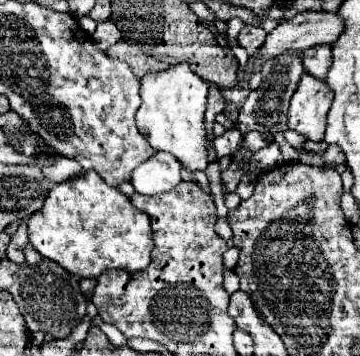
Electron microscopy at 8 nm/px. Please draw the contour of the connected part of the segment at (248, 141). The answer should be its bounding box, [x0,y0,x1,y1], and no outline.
[244,131,270,152]

